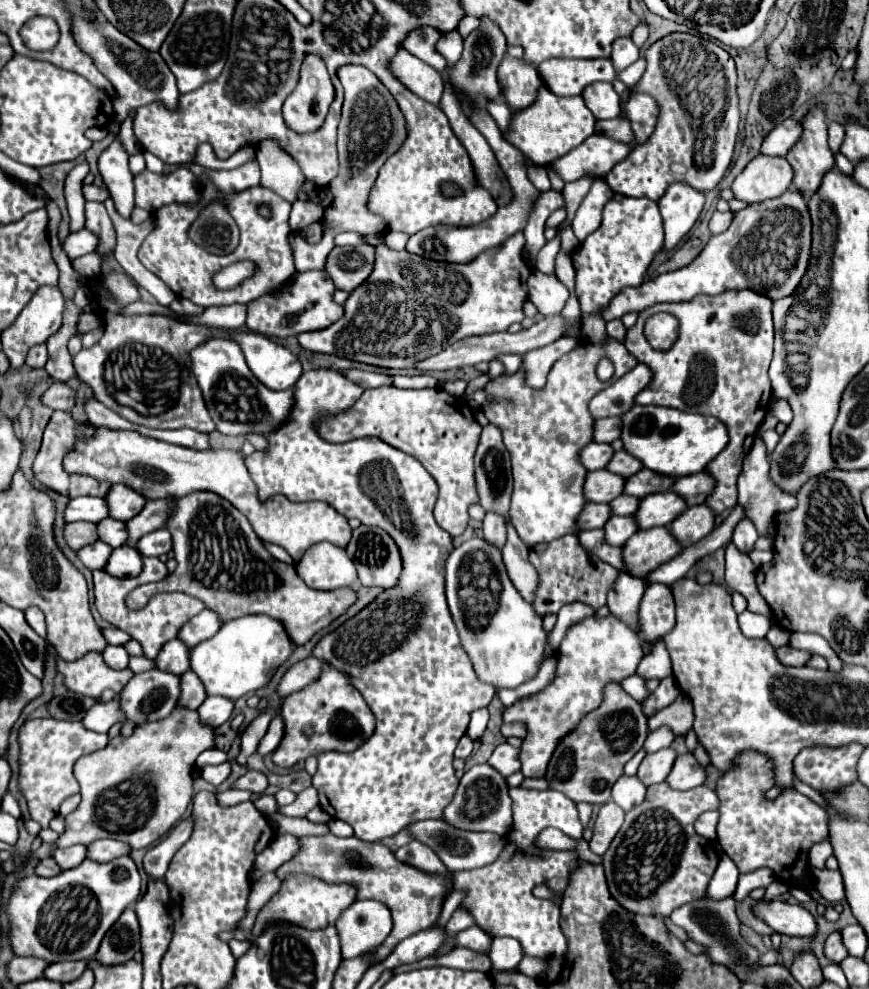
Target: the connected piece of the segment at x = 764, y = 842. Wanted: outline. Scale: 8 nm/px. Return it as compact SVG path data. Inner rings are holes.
M756 749L736 755L732 769L724 771L716 781L715 791L720 799L720 821L716 827L718 843L740 873L768 867L774 877L786 885L808 885L812 883L808 851L828 837L828 813L792 787L782 789L774 801L764 799L764 791L774 785L774 763L768 755Z

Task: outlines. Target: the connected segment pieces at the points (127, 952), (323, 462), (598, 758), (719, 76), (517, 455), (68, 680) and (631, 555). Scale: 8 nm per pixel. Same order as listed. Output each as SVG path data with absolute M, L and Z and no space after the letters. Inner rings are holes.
M128 907L114 927L110 927L108 935L104 935L96 961L100 965L120 965L130 961L136 951L140 951L140 927L134 909Z
M316 369L316 371L306 371L302 373L302 377L298 379L298 383L294 385L294 395L296 395L296 403L292 407L292 413L290 413L290 419L288 423L284 423L284 427L280 427L280 431L276 433L270 433L266 439L270 443L268 451L266 453L260 453L256 451L254 455L246 457L246 467L258 487L258 493L260 493L260 501L266 501L268 497L272 495L286 495L290 501L324 501L328 505L332 505L338 513L342 513L344 517L356 517L360 519L364 525L374 525L374 527L380 527L384 531L388 531L392 535L392 539L396 541L396 545L400 547L400 555L402 555L402 561L404 561L404 573L400 577L400 585L394 587L394 589L386 589L378 595L376 601L372 601L366 609L362 609L356 617L352 617L350 621L346 621L342 627L338 627L336 631L328 633L326 637L322 637L322 641L316 645L314 649L314 657L330 663L332 667L336 667L338 671L346 673L352 681L352 685L362 693L362 697L366 699L368 707L372 709L374 717L376 717L376 731L374 735L364 743L364 747L356 749L354 753L324 753L318 757L318 771L312 779L312 785L318 789L318 795L320 795L320 807L332 817L332 819L342 819L346 823L352 825L354 829L354 835L362 841L380 841L384 837L392 837L396 835L398 831L402 831L406 825L414 823L414 821L424 821L424 819L442 819L442 811L444 807L452 801L454 797L454 791L458 787L458 779L454 775L454 767L452 767L452 761L454 761L454 749L460 741L460 737L466 733L466 727L470 723L470 713L474 709L480 709L480 707L488 707L488 703L492 701L496 689L490 685L490 683L484 683L478 679L478 675L474 673L474 667L472 667L472 661L468 659L468 653L464 653L462 649L462 643L460 643L460 635L456 631L456 625L452 623L452 615L448 611L448 605L446 605L446 595L444 595L444 563L448 559L448 555L452 553L454 545L452 545L452 537L434 521L434 515L432 515L432 509L434 509L434 503L436 503L436 497L438 497L438 485L436 481L432 479L432 475L422 467L420 461L412 459L410 455L390 447L388 443L382 443L378 437L366 437L366 439L356 439L356 441L350 441L350 443L342 443L342 445L332 445L328 443L326 439L322 439L314 427L314 423L318 418L323 415L334 415L345 411L352 407L360 395L362 395L362 387L352 383L350 379L344 379L342 373L338 371L330 371L330 369Z
M612 685L606 689L602 705L588 713L578 729L560 741L550 759L546 779L552 789L562 791L574 803L606 803L610 801L612 785L624 773L624 763L634 757L634 753L644 745L646 737L648 719L642 707L620 687Z
M672 33L656 41L646 51L646 61L648 61L646 73L640 79L640 83L634 87L634 91L644 91L656 97L660 105L658 125L652 137L644 145L636 147L628 155L628 159L614 165L614 169L606 175L606 183L618 195L646 197L652 201L658 201L672 183L688 183L698 191L714 189L732 161L734 141L738 135L740 115L738 115L738 95L736 95L738 77L736 77L734 59L720 45L708 39L690 33Z
M608 339L608 343L600 347L580 343L574 351L564 355L564 359L556 361L542 391L526 385L524 371L490 379L484 387L492 399L482 407L482 411L488 421L502 431L504 445L512 455L514 493L510 521L528 547L550 543L568 533L580 531L578 515L586 505L582 487L588 475L580 463L580 451L592 441L594 417L588 411L588 397L594 397L610 385L610 381L600 381L596 377L596 363L604 355L614 363L614 375L610 381L620 379L638 363L624 343L614 339Z
M88 653L76 663L66 663L58 659L58 673L64 675L64 685L70 691L98 697L104 689L112 689L114 693L120 693L124 685L132 679L130 669L110 669L100 653Z
M670 527L642 529L636 535L632 535L622 547L628 573L642 579L652 571L652 567L666 563L680 551L682 547L676 541L676 537L670 535Z

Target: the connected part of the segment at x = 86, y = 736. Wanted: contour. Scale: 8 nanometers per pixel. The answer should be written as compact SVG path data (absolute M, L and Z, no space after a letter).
M54 718L28 719L18 735L20 741L20 789L28 801L28 809L30 809L30 817L34 821L38 821L42 827L48 827L50 819L54 819L58 815L58 807L64 799L68 799L70 795L76 795L80 791L80 785L76 781L76 777L72 775L72 765L76 763L78 757L88 755L92 751L104 749L108 743L108 735L102 733L94 733L88 731L82 721L60 721Z

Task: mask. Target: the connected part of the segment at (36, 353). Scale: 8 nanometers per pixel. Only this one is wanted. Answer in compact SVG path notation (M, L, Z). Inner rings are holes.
M40 343L40 345L34 345L28 349L28 355L26 355L26 365L34 367L34 369L40 369L46 365L46 359L48 359L48 351L46 351L46 343Z

